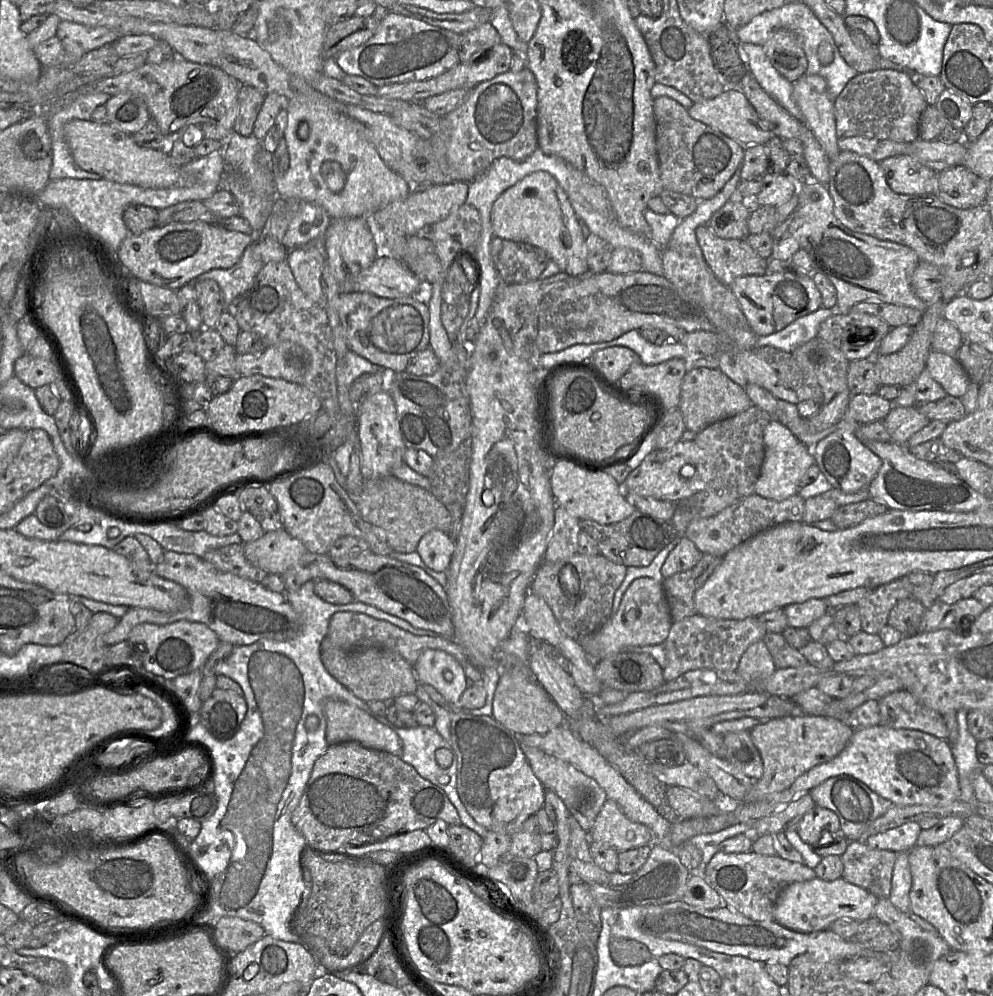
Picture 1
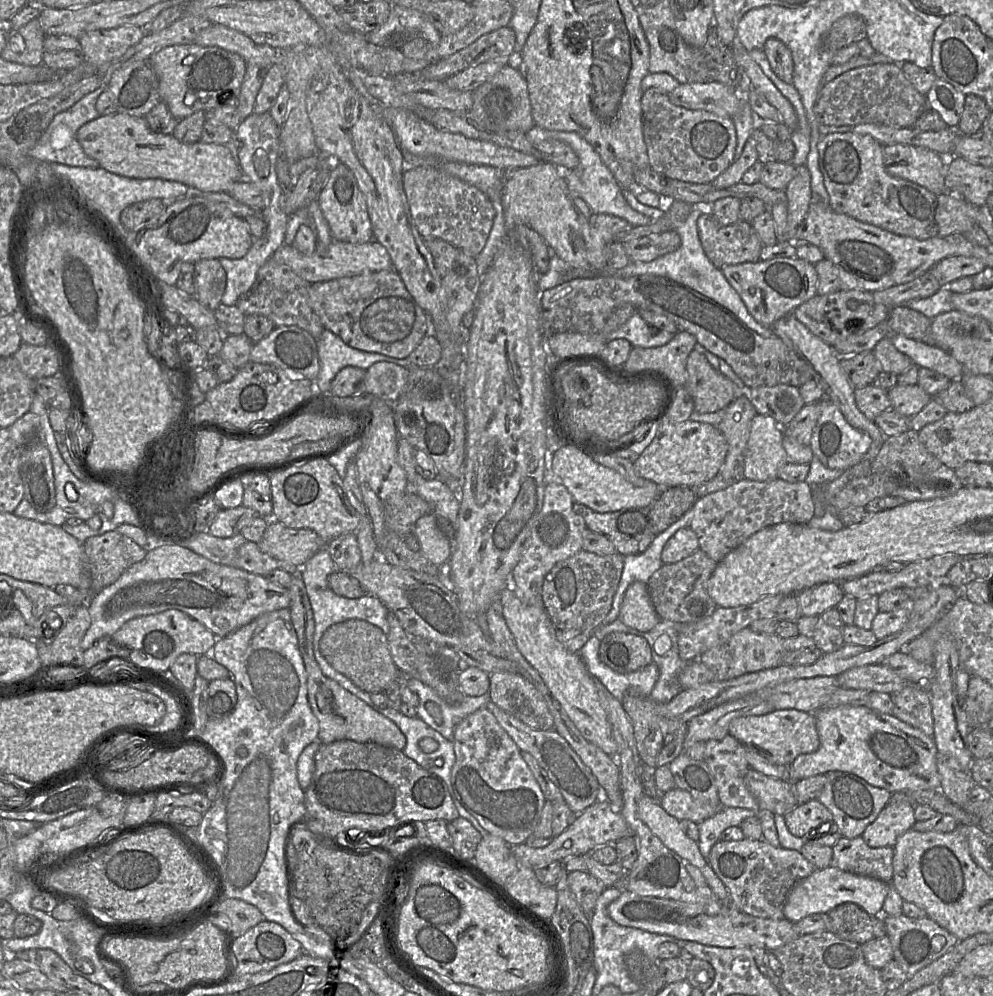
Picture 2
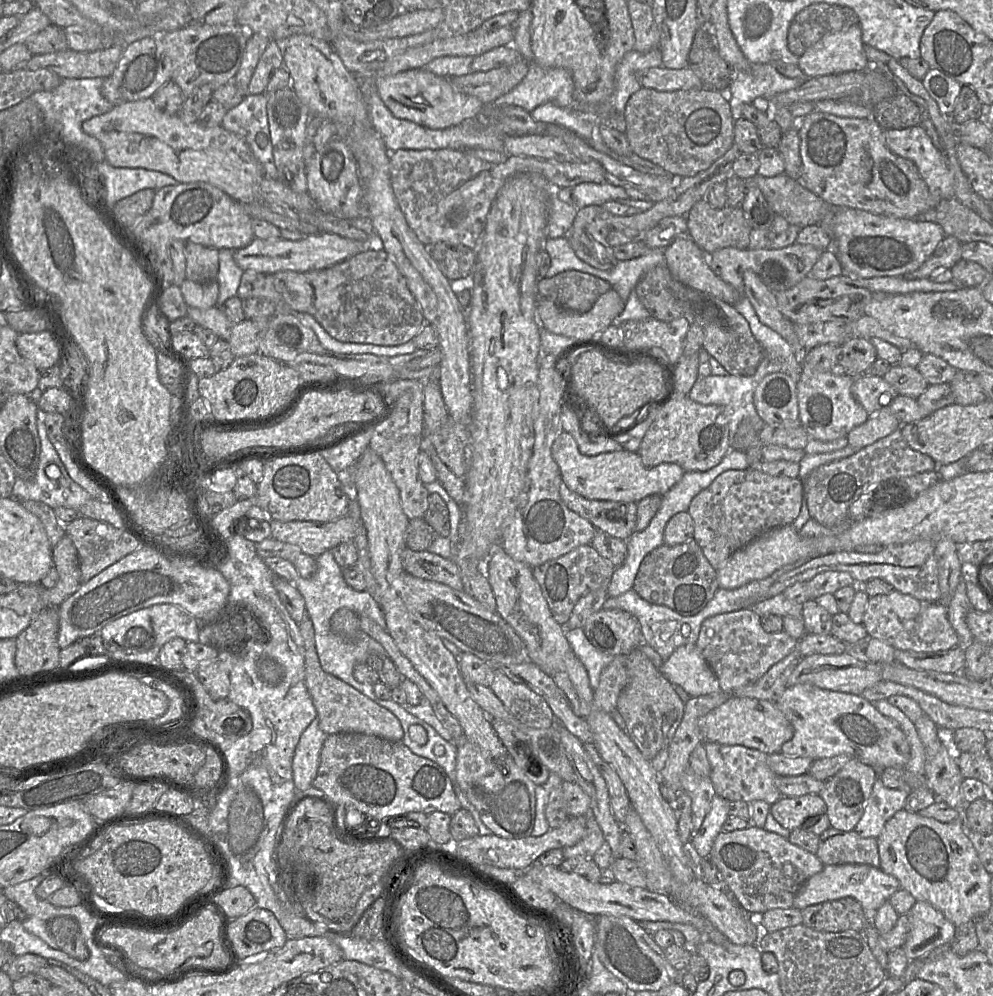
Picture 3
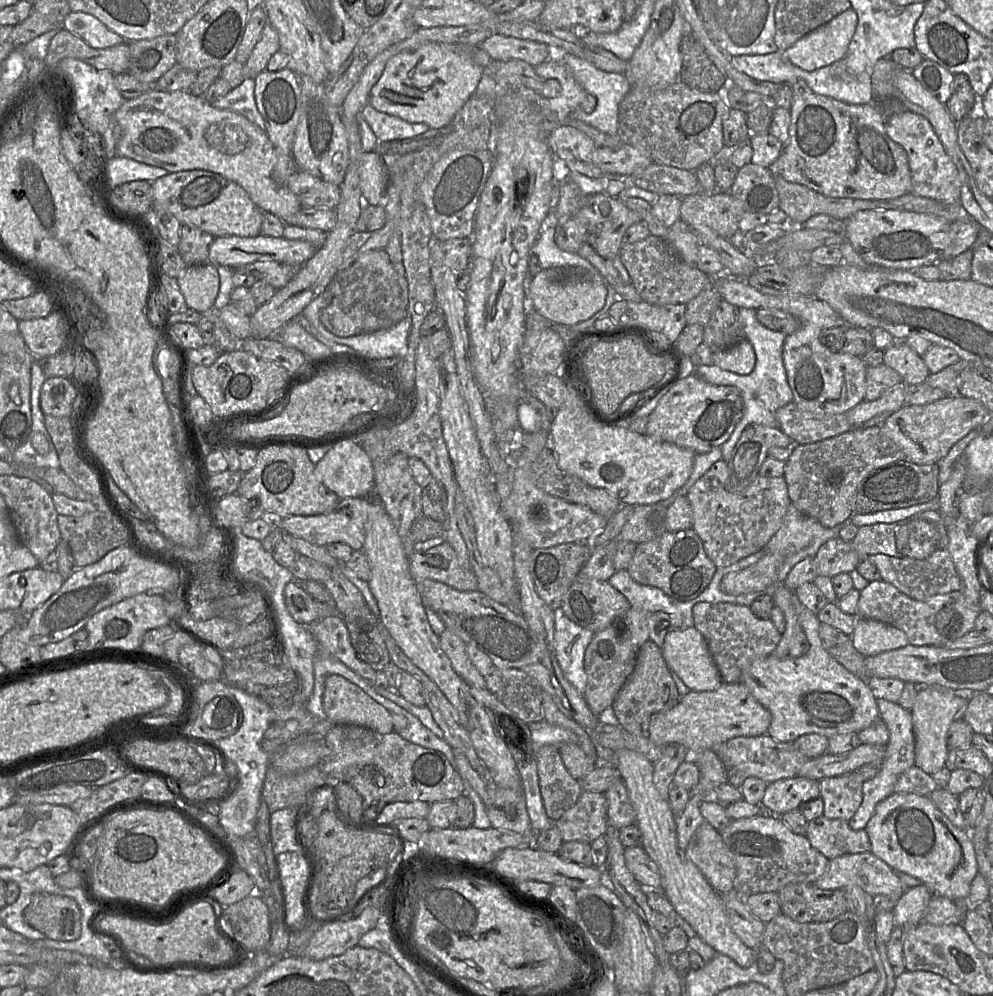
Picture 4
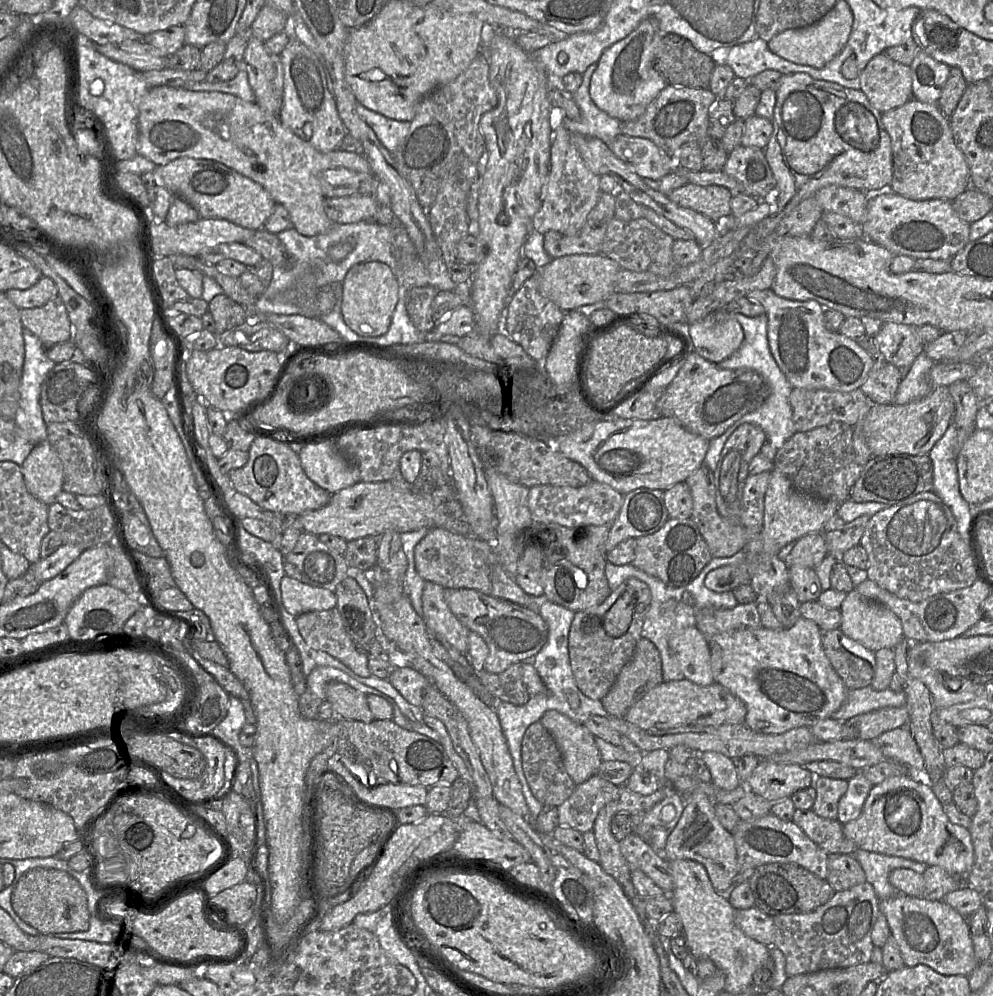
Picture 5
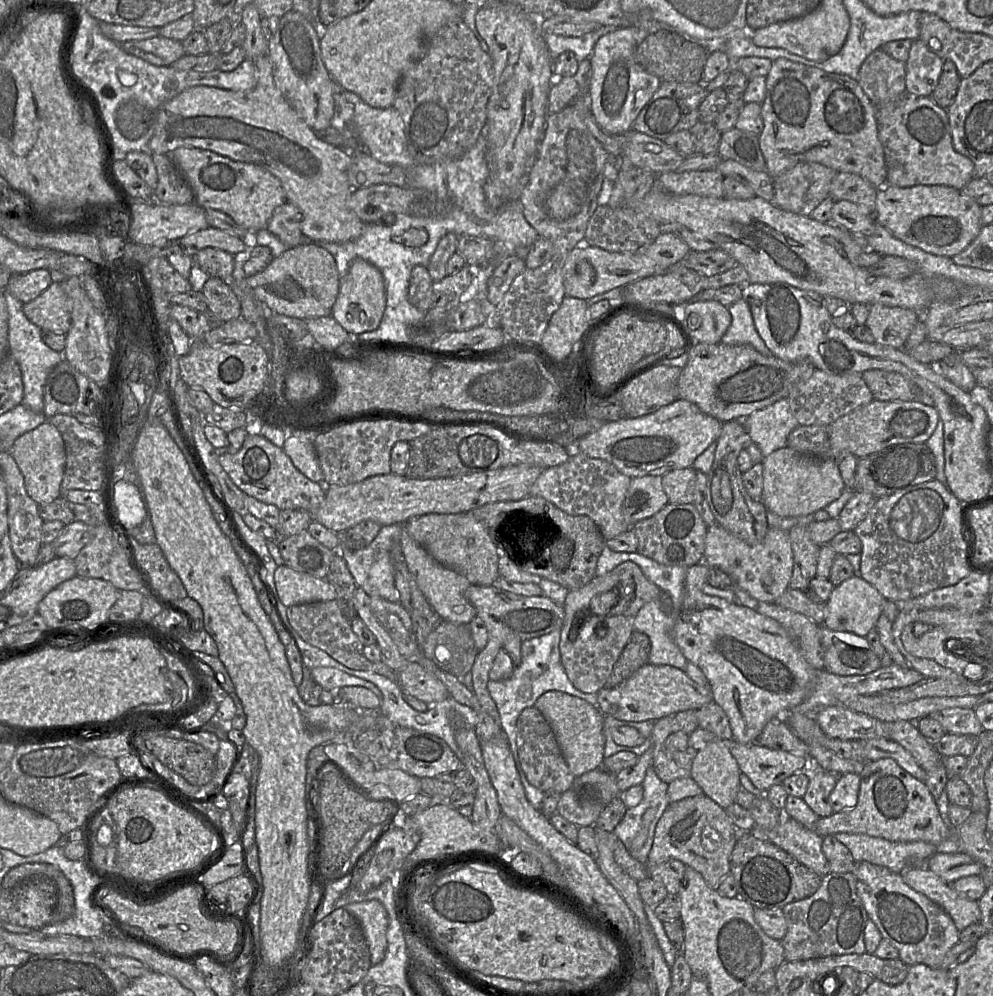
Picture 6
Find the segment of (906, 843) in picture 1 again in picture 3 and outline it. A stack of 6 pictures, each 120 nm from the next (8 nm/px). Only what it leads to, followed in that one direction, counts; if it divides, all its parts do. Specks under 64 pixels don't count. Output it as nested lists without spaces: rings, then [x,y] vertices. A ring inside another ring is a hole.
[[[877,780],[864,813],[855,827],[856,833],[863,838],[877,839],[886,822],[904,809],[907,796],[907,792],[888,788]]]

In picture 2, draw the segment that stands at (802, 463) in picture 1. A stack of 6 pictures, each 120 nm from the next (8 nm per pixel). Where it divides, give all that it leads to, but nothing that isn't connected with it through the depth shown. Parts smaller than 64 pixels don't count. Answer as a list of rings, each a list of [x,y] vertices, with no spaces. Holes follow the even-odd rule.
[[[761,414],[753,418],[745,452],[745,478],[754,481],[779,478],[779,468],[788,463],[783,438],[783,428],[774,418]]]

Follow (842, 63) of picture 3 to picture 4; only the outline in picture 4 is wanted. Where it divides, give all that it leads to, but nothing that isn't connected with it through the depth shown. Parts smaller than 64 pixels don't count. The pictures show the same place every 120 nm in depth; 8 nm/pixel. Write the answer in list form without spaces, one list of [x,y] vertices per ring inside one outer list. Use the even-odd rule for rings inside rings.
[[[850,8],[799,39],[783,53],[790,63],[805,71],[828,66],[846,55],[857,24],[857,13]]]

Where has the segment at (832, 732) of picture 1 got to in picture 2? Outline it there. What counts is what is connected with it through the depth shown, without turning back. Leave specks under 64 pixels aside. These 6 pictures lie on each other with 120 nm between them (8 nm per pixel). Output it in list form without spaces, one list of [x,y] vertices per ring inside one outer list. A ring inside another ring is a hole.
[[[796,709],[773,710],[760,716],[735,718],[729,725],[729,735],[775,764],[790,766],[802,754],[815,752],[820,745],[816,719],[812,712]]]

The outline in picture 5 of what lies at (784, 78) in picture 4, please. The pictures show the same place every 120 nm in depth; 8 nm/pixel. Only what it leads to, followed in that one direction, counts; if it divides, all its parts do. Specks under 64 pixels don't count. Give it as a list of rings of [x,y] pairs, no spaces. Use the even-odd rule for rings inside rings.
[[[759,37],[731,47],[726,55],[726,64],[736,77],[746,80],[765,70],[776,70],[782,75],[804,71],[803,65],[795,64],[773,53],[767,43]]]

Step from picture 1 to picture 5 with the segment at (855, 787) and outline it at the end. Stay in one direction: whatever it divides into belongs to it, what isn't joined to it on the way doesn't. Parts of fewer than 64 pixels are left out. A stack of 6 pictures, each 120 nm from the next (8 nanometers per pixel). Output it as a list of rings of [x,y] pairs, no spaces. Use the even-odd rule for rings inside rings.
[[[815,776],[816,799],[812,807],[820,817],[838,820],[838,803],[848,789],[848,781],[826,776]]]

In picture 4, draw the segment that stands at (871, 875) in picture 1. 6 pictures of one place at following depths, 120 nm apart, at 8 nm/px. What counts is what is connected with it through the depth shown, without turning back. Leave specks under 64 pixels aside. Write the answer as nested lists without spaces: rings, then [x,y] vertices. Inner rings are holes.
[[[821,816],[808,821],[805,836],[811,845],[829,860],[846,854],[871,851],[865,830],[853,830],[846,821],[840,819]]]

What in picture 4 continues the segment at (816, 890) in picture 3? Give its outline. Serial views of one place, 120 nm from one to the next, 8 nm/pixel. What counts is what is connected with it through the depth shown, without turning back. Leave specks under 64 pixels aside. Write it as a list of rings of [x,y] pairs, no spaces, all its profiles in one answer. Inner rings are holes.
[[[871,852],[829,860],[825,872],[814,884],[823,890],[856,885],[872,897],[902,895],[909,889],[890,866]]]

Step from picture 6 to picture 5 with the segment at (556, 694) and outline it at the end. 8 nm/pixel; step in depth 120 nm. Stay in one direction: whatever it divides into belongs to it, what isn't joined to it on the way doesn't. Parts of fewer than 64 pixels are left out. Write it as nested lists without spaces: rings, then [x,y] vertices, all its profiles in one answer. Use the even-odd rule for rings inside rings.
[[[546,711],[541,723],[555,740],[565,769],[576,785],[597,773],[601,755],[596,737],[581,723],[556,711]]]

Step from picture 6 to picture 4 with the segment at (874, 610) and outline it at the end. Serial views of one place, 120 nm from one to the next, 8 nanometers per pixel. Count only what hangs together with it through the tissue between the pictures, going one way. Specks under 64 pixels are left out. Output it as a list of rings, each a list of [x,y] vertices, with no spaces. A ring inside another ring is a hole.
[[[856,615],[855,628],[851,639],[856,651],[864,657],[876,656],[882,652],[896,650],[908,645],[906,634],[877,620]]]

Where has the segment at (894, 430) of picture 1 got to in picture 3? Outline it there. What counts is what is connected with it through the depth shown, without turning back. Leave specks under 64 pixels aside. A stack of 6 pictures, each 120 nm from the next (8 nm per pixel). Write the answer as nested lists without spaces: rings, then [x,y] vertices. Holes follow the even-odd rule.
[[[891,365],[884,379],[895,389],[898,395],[918,399],[927,389],[928,383],[916,367]]]

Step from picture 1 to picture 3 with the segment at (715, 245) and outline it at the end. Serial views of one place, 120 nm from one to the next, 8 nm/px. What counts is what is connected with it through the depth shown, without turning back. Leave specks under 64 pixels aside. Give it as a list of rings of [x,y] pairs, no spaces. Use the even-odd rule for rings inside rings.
[[[703,198],[691,208],[685,218],[689,236],[706,255],[727,247],[741,250],[749,248],[752,227],[740,208],[727,204],[722,209],[716,209]]]

